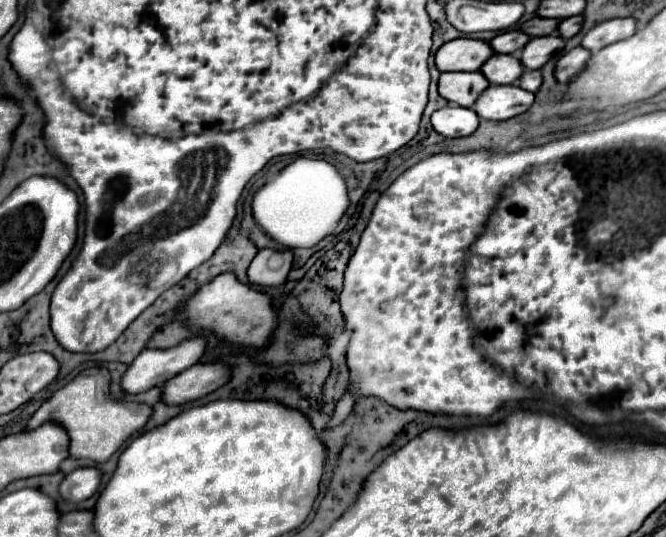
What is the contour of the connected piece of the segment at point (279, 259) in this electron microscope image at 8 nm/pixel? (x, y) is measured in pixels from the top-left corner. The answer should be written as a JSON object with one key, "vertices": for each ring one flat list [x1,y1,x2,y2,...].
{"vertices":[[260,248,248,268,248,278,256,286,280,286,292,266,292,250]]}

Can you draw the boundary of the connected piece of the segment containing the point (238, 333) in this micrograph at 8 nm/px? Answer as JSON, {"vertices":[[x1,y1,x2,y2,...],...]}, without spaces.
{"vertices":[[218,274,208,284,200,286,196,294,192,294,192,302,188,302,188,310,184,310,182,318,184,326,210,330,216,338,238,344,238,346,254,346,264,348,276,332,278,312,272,306,272,298,264,292,252,290,242,284,234,274]]}

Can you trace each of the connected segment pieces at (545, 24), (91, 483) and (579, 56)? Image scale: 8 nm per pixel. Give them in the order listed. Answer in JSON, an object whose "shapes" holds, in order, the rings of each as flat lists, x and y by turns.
{"shapes":[[[534,16,528,22,522,22,522,26,520,26,520,30,526,32,530,38,550,36,550,34,556,32,556,28,558,28,556,20,548,20,548,18,540,18,540,16]],[[78,468,70,472,60,484,60,496,66,502,82,502,90,498,100,484,100,472,96,468]],[[576,46,574,50,566,52,566,54,560,56,558,62,556,62,556,70,554,70,556,80,558,80,560,84,570,82,574,76,580,74,580,70,584,70,584,66,586,66,588,60,590,60,590,52,584,50,582,46]]]}

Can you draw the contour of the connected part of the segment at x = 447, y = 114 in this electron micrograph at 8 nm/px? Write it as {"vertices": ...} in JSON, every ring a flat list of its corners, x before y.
{"vertices":[[446,106,432,114,432,126,446,138,470,136,478,128,478,114,472,108]]}

